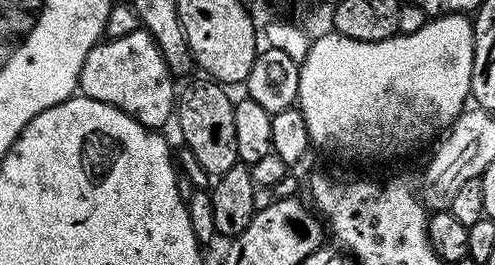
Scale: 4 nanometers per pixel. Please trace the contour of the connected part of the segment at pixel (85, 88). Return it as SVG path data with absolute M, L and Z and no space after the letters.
M141 27L130 31L130 35L122 35L122 39L101 40L86 55L86 63L82 63L80 72L79 92L83 96L94 99L98 103L106 103L153 131L163 130L167 121L171 122L174 117L174 110L178 104L178 89L172 86L174 74L169 69L158 43L150 36L147 29Z

